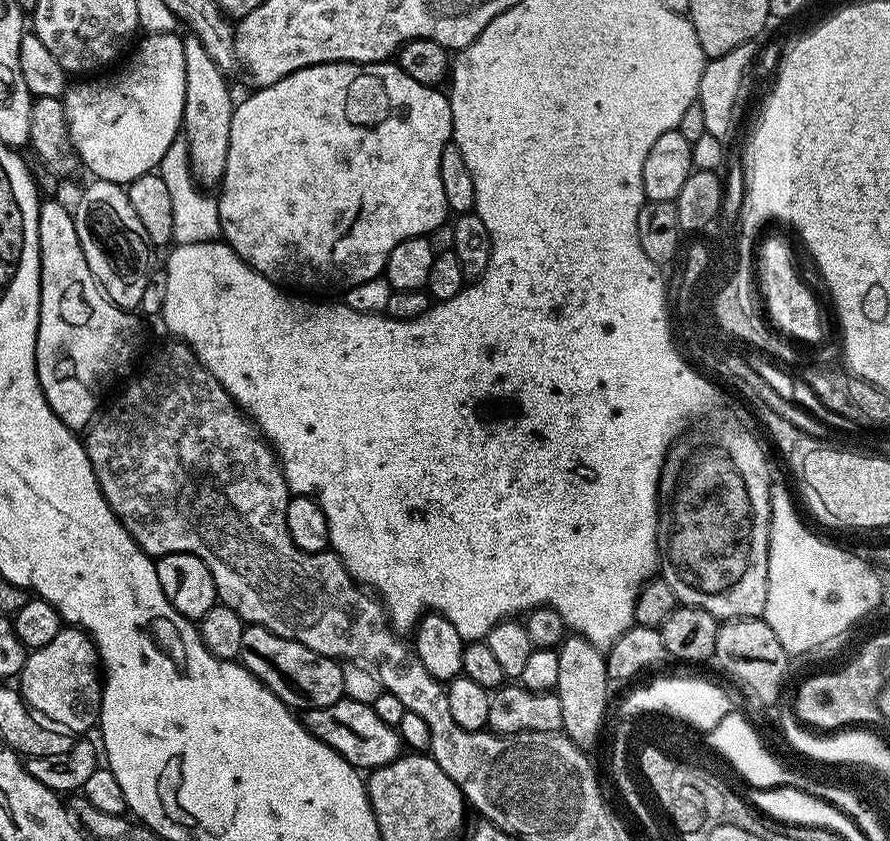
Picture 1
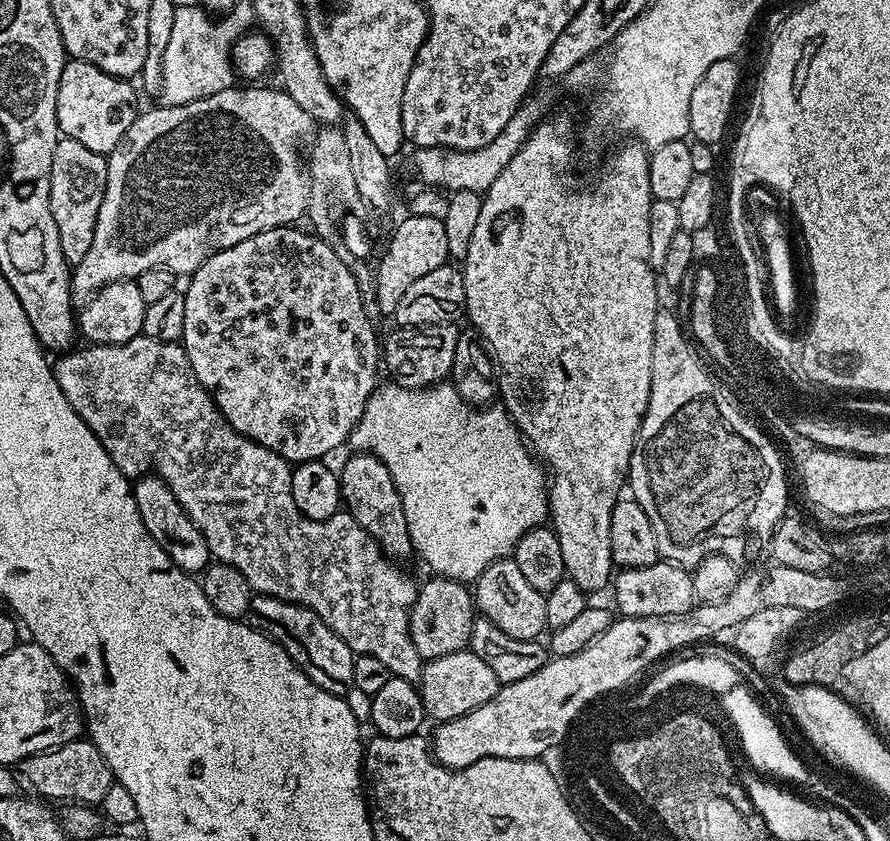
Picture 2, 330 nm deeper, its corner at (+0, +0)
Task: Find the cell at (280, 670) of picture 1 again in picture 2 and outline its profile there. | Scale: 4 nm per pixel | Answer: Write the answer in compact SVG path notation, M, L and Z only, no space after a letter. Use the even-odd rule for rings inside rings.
M256 594L248 607L246 622L254 630L270 637L275 644L281 644L292 661L315 684L322 686L322 690L342 697L347 697L353 691L356 656L350 646L346 646L346 642L342 642L342 638L338 638L338 634L334 634L334 630L330 630L322 618L318 618L318 614L314 614L314 610L280 600L276 596Z

